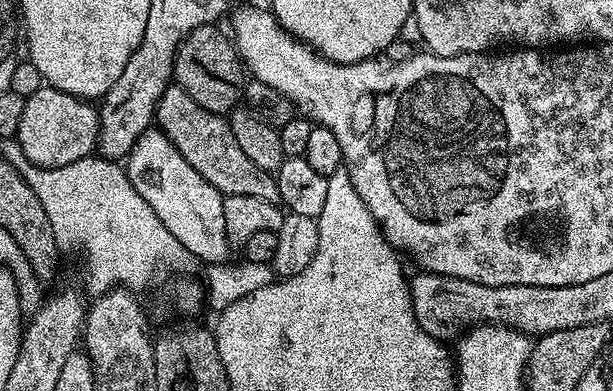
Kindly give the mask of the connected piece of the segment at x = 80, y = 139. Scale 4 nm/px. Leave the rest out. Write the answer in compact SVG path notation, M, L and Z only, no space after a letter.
M45 84L23 102L18 134L22 153L38 168L59 169L94 153L99 138L99 111L90 102Z

